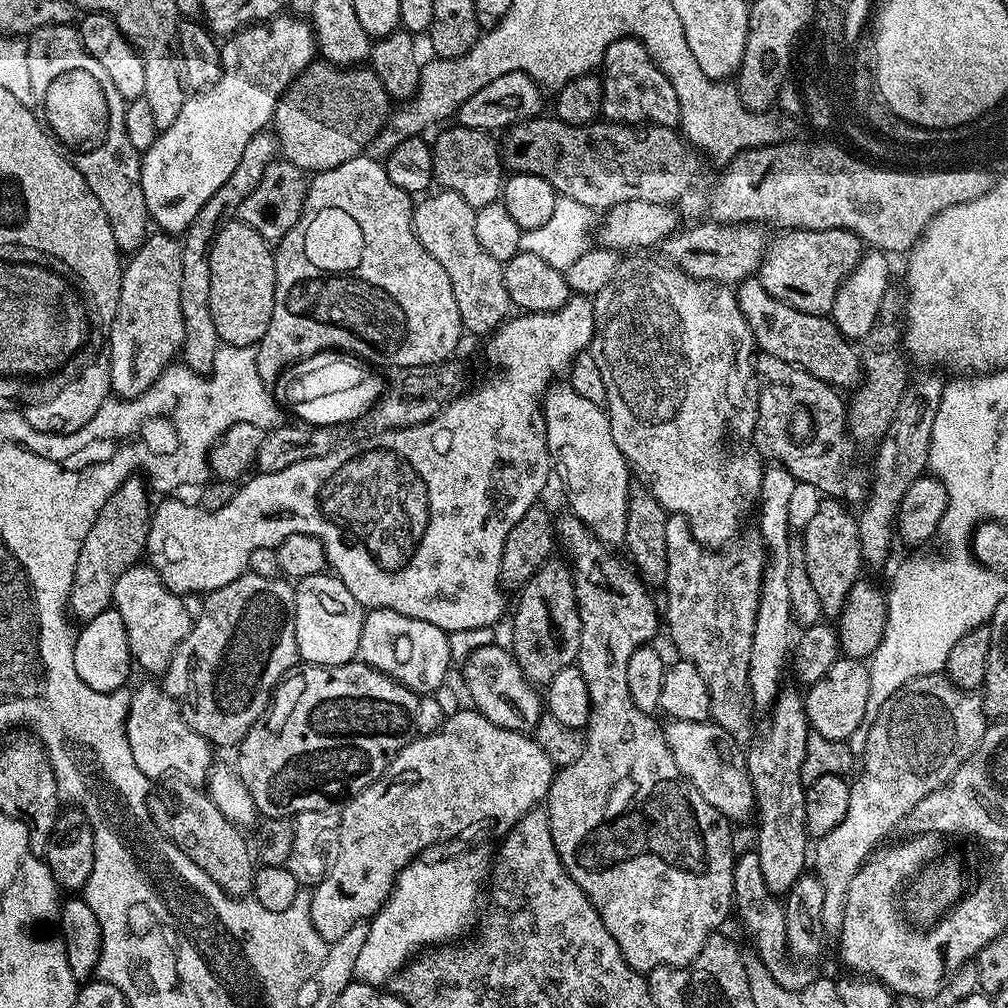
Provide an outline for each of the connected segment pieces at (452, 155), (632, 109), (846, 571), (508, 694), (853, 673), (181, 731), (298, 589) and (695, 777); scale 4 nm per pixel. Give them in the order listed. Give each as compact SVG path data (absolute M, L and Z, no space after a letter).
M453 126L431 141L434 158L434 180L445 192L458 194L472 208L481 208L501 199L506 179L506 164L497 137L481 128Z
M616 40L608 47L602 65L604 81L603 115L629 126L676 128L680 123L678 94L670 86L670 78L653 64L652 55L638 40Z
M824 498L821 501L804 528L804 572L808 575L808 584L812 587L821 610L832 616L828 618L836 618L839 617L850 590L862 576L860 539L857 517L853 513L851 516L839 499Z
M499 643L482 646L474 650L462 664L464 688L472 699L471 707L482 713L494 726L531 733L542 715L542 696L532 683L525 678L515 656L507 647L499 648Z
M841 658L807 689L804 709L808 715L809 729L831 740L848 742L856 736L858 722L866 714L866 698L870 698L870 674L868 665L862 660Z
M159 683L140 684L136 692L134 688L131 697L127 716L127 740L138 768L150 780L178 773L187 784L196 787L203 785L214 766L214 750L209 741L185 722L181 711L172 712L173 697Z
M319 572L299 577L295 585L296 632L299 659L308 664L348 664L357 659L365 609L335 574Z
M671 719L663 725L663 729L674 762L690 778L710 806L714 806L719 813L734 822L740 814L751 813L755 809L747 761L745 755L739 752L731 733L710 720L698 722Z

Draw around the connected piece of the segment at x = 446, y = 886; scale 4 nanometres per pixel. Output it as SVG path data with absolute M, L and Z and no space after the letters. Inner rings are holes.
M464 852L460 857L452 856L449 860L436 860L433 864L420 863L413 862L403 868L392 885L392 895L368 924L366 942L362 942L362 950L352 971L353 977L359 983L387 985L405 964L429 946L444 946L449 942L459 941L456 939L459 938L460 932L468 932L471 928L473 931L478 920L476 907L480 904L480 880L489 879L490 856L484 852Z

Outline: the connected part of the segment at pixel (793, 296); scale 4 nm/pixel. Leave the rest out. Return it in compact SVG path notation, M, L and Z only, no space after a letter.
M835 228L834 230L788 230L777 240L773 239L768 245L768 250L764 254L764 261L760 263L758 278L762 286L774 298L794 306L794 310L802 310L806 314L824 316L831 313L834 306L834 298L838 294L840 284L858 266L860 257L864 255L866 245L856 233L850 230Z

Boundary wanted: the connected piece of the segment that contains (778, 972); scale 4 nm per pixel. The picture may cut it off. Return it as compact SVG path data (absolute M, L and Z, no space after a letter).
M748 850L735 857L732 865L732 895L734 908L740 911L740 920L752 939L755 955L759 956L762 963L774 978L774 982L780 983L791 991L799 991L806 987L814 979L809 965L804 962L793 962L788 955L788 943L786 942L786 918L784 917L784 905L778 899L777 893L770 891L762 878L762 866L758 862L758 854L755 850Z

